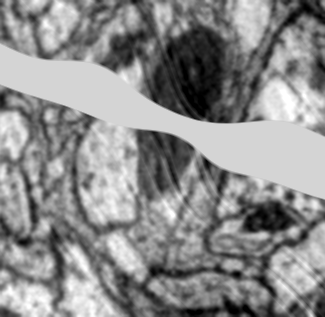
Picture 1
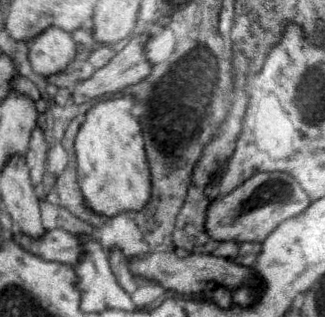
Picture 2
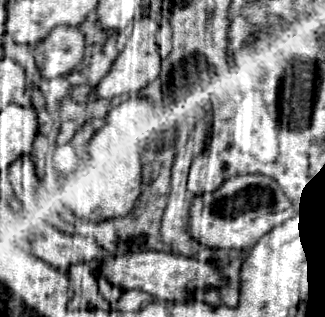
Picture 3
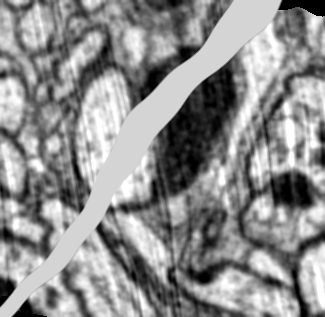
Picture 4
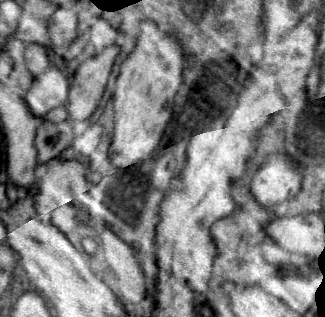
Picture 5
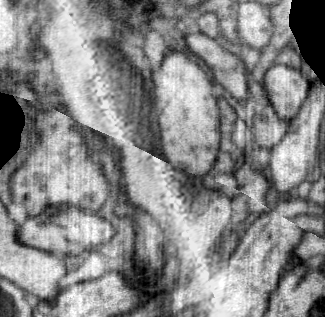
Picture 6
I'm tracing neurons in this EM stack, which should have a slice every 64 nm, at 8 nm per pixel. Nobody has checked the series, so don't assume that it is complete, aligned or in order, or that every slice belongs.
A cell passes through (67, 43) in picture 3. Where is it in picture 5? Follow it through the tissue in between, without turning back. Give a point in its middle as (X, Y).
(62, 26)

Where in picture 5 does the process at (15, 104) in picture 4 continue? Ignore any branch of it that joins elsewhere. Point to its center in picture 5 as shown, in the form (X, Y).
(51, 90)

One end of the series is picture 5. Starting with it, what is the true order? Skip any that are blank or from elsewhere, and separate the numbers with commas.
5, 6, 4, 1, 2, 3

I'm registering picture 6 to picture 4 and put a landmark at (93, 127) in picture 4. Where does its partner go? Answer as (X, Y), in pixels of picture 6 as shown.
(201, 115)

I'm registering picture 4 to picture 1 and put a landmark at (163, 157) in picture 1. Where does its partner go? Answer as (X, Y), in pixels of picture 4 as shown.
(183, 150)

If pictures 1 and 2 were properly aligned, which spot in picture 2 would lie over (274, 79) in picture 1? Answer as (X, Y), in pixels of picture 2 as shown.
(272, 107)

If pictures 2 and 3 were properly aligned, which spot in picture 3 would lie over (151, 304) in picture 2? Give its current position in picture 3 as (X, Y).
(135, 310)

